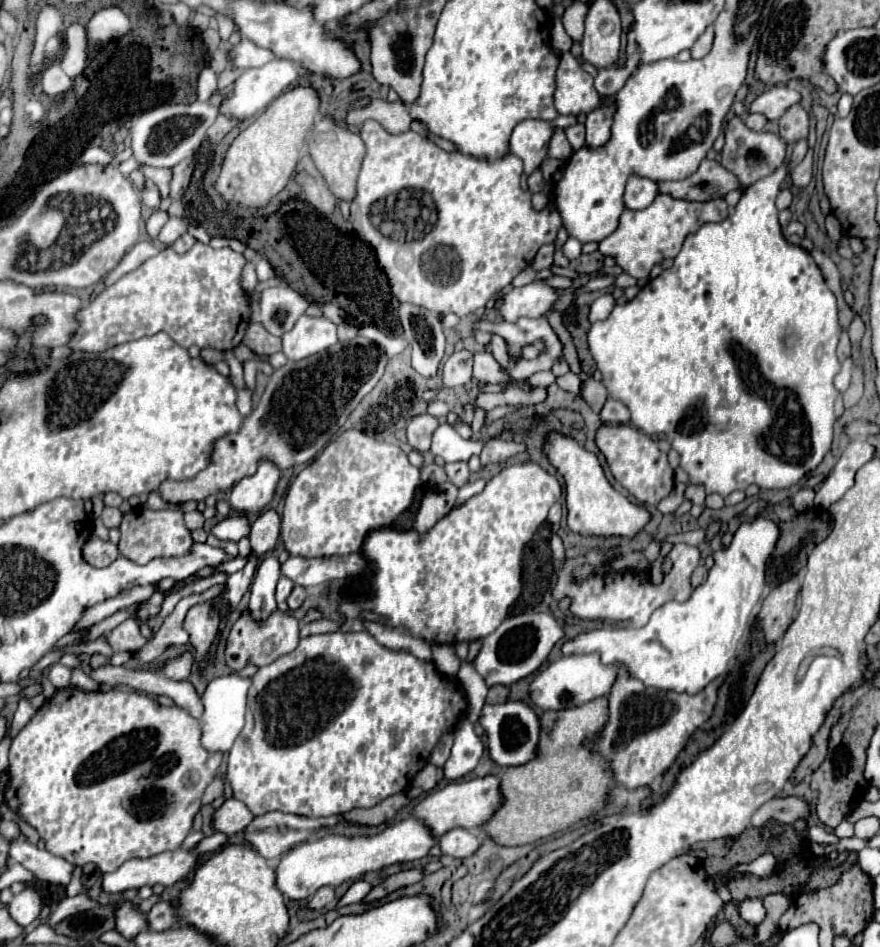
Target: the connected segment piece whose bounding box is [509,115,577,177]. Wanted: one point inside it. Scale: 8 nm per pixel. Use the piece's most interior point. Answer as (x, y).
(530, 139)

